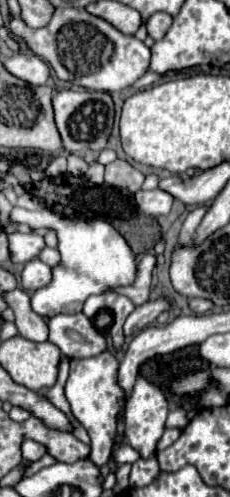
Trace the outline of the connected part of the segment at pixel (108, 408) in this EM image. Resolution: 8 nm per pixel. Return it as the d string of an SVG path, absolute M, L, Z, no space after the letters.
M101 352L99 356L71 360L71 372L65 384L65 396L71 404L75 418L83 424L91 438L91 462L95 466L105 466L111 458L113 436L117 432L117 416L125 408L125 392L117 382L119 360L113 352Z

